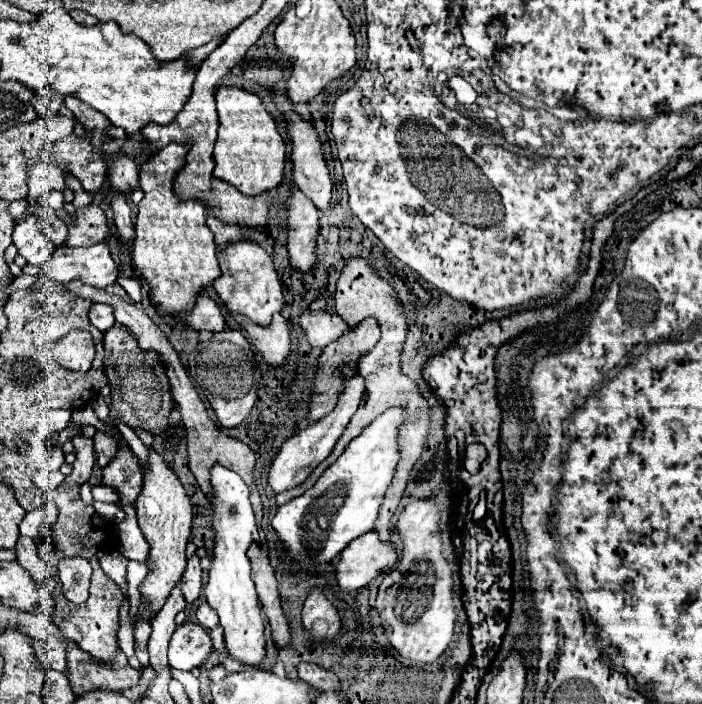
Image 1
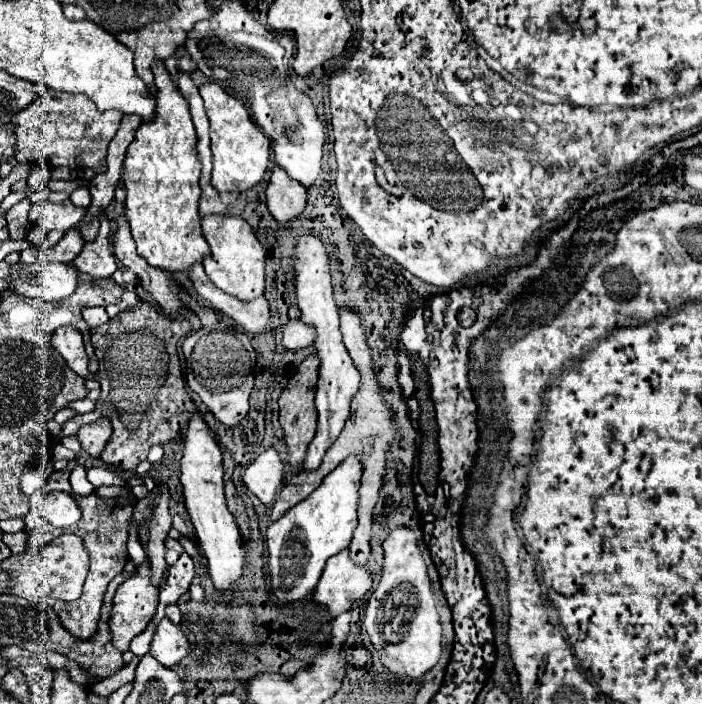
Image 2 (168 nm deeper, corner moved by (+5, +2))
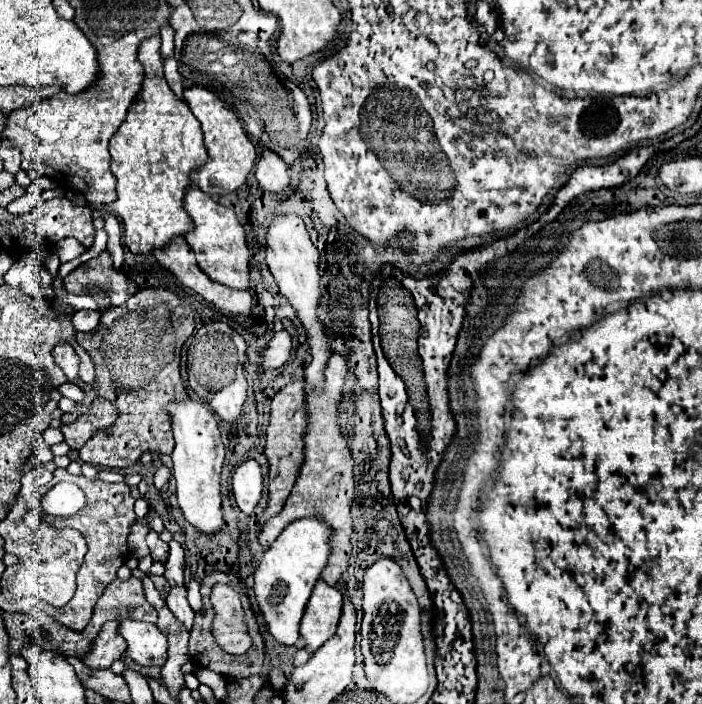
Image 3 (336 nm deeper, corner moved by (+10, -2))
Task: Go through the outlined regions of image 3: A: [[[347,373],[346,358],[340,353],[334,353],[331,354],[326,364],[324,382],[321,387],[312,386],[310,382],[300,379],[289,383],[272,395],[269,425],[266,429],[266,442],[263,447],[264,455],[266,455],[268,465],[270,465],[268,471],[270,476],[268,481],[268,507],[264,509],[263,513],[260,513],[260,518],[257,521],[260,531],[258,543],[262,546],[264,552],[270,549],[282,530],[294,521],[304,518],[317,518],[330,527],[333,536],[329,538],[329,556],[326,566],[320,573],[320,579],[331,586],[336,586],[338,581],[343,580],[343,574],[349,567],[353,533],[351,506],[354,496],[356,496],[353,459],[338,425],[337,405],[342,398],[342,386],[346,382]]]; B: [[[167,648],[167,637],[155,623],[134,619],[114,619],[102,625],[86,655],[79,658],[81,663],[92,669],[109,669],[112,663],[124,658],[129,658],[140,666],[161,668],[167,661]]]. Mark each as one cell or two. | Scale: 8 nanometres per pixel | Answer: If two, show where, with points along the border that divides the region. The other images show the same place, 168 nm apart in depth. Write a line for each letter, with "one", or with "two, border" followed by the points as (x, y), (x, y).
A: two, border (305, 382), (302, 385), (306, 415), (302, 434), (303, 457), (281, 510), (260, 529)
B: two, border (120, 619), (118, 621), (117, 633), (126, 645), (124, 657)

